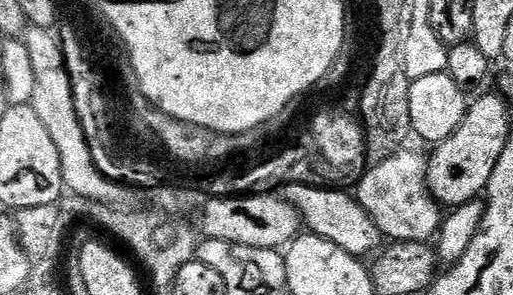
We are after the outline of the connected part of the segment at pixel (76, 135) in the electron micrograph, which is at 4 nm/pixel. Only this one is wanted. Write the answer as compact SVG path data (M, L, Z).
M30 26L25 31L24 41L28 57L32 60L32 73L36 76L30 107L34 109L36 116L40 116L44 128L48 128L48 136L52 136L52 144L56 144L56 152L60 152L63 187L71 195L78 197L111 204L121 203L123 187L104 177L92 160L92 148L88 148L84 128L76 116L76 100L72 96L72 84L62 55L62 43L58 41L55 31L45 26Z

